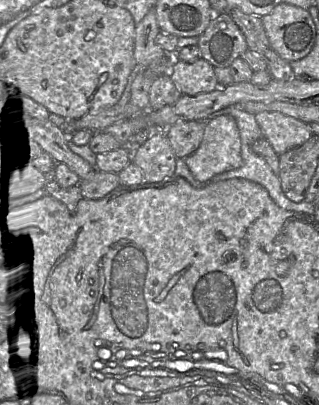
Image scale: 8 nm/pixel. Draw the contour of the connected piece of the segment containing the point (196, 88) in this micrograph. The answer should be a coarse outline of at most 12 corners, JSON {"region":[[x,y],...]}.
{"region":[[175,60],[167,74],[182,95],[219,88],[206,60]]}

